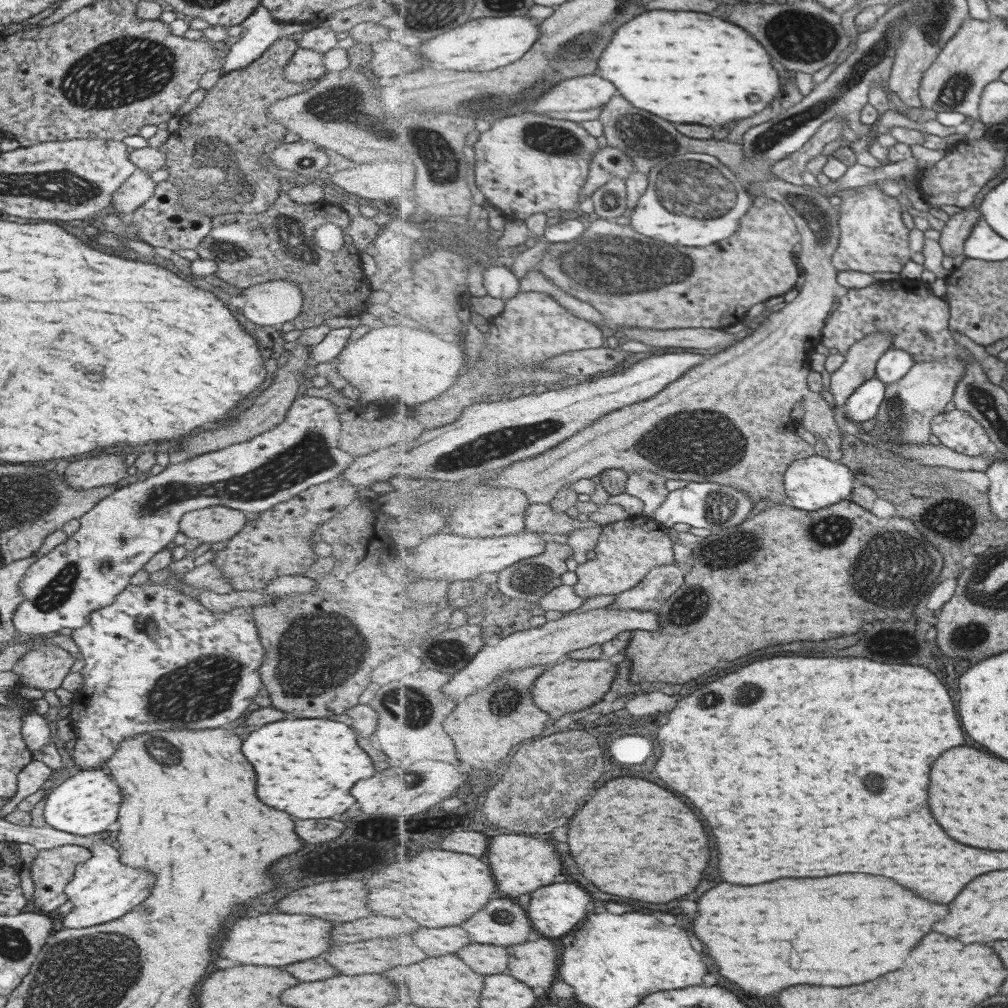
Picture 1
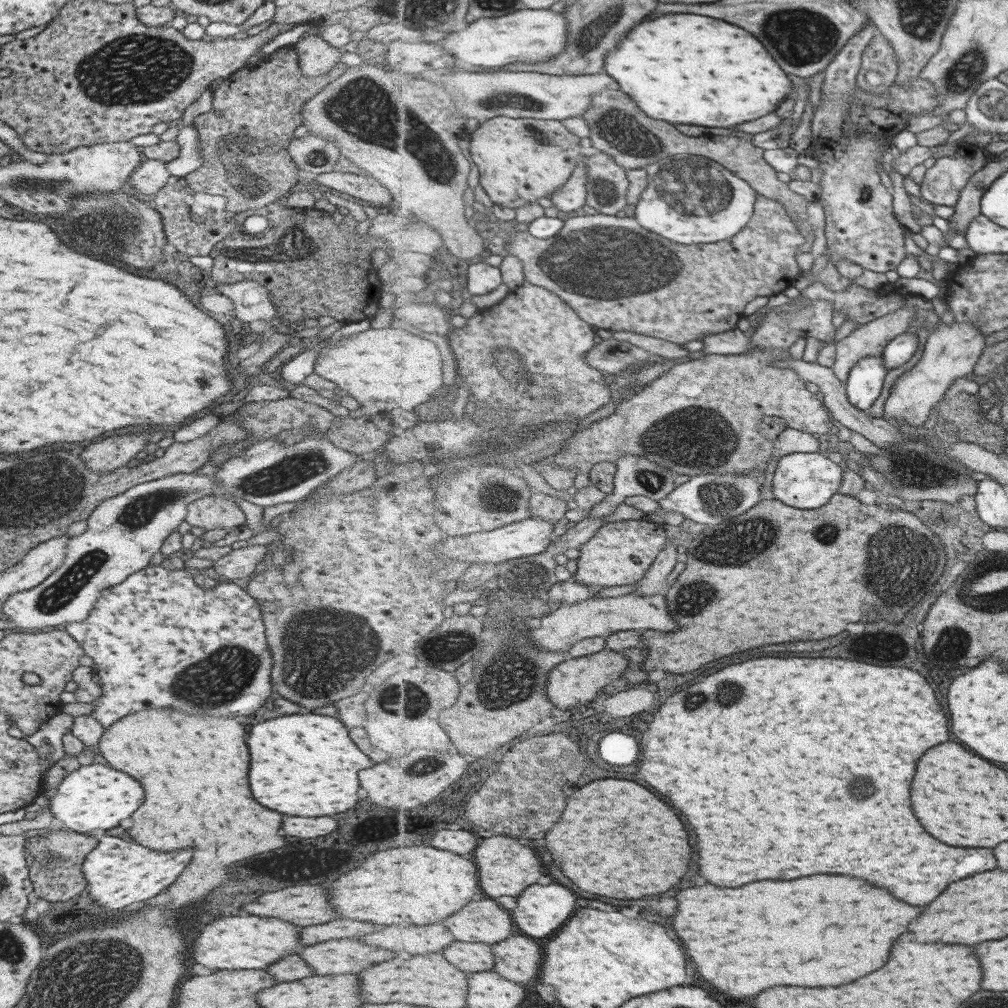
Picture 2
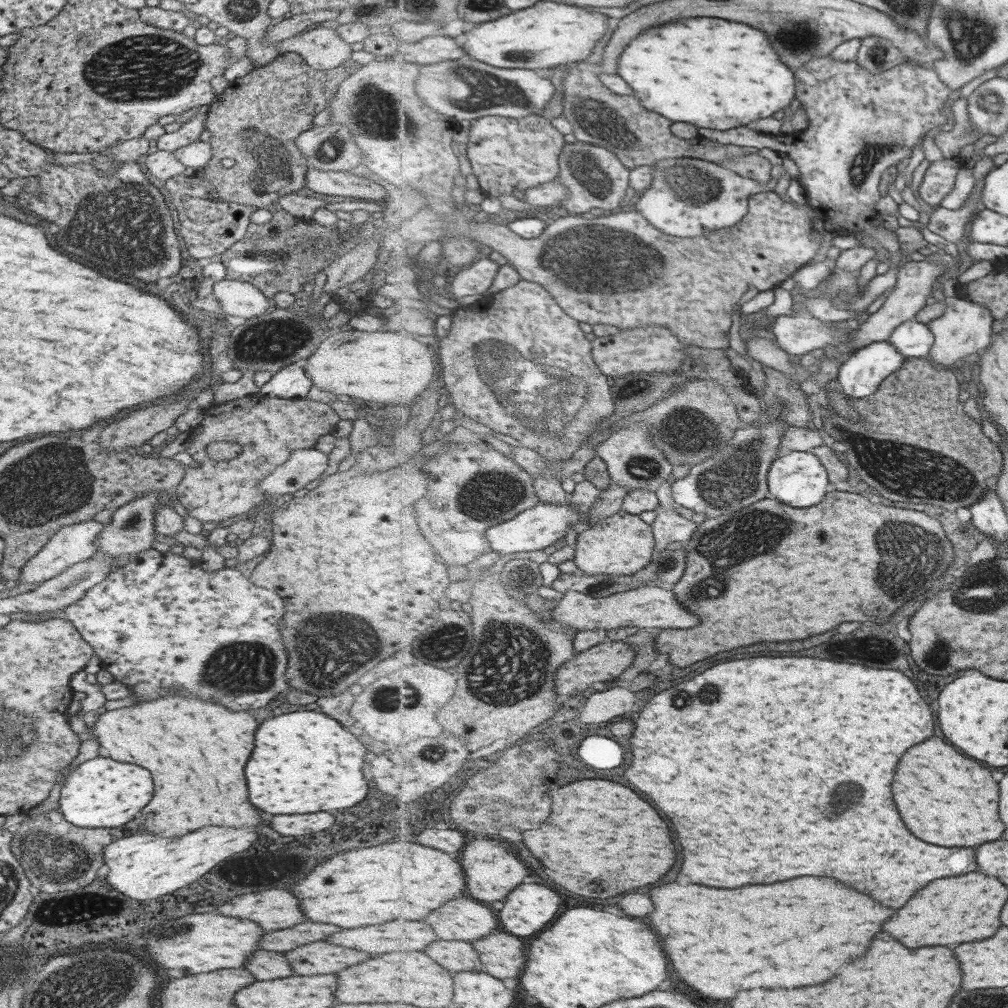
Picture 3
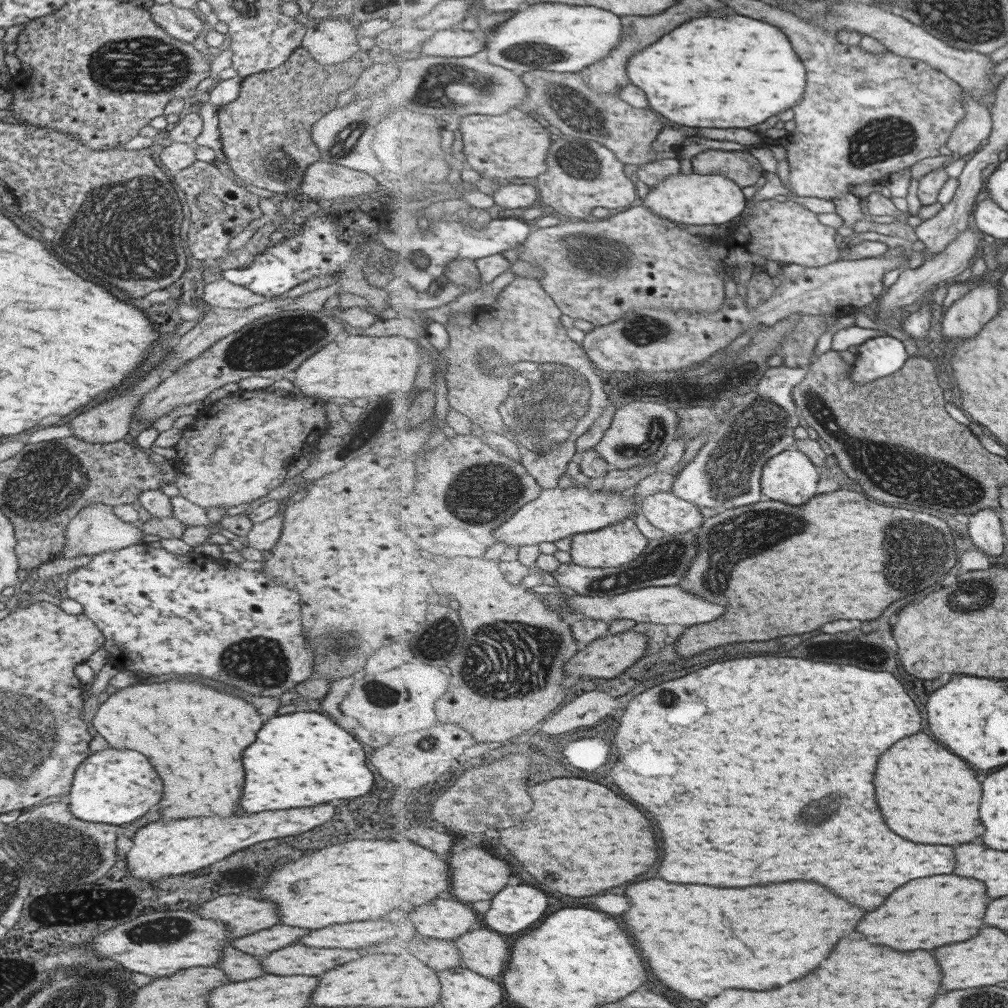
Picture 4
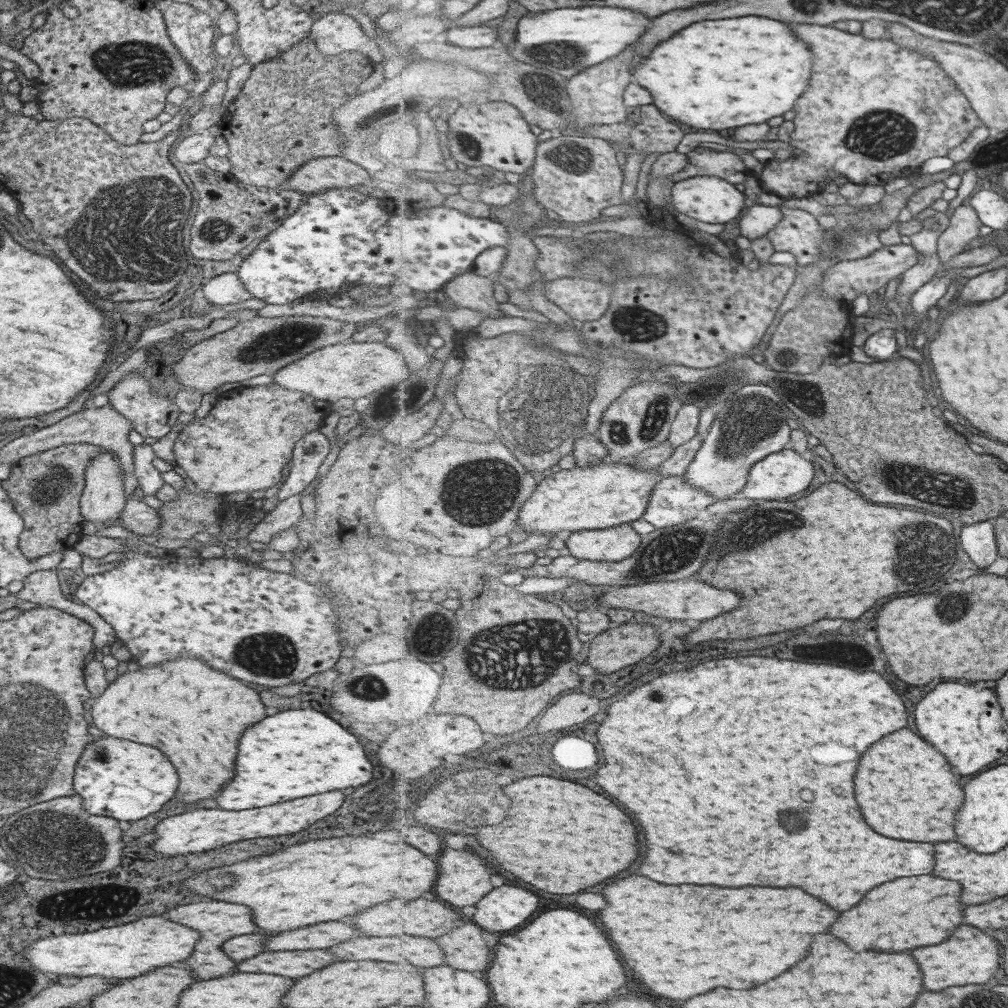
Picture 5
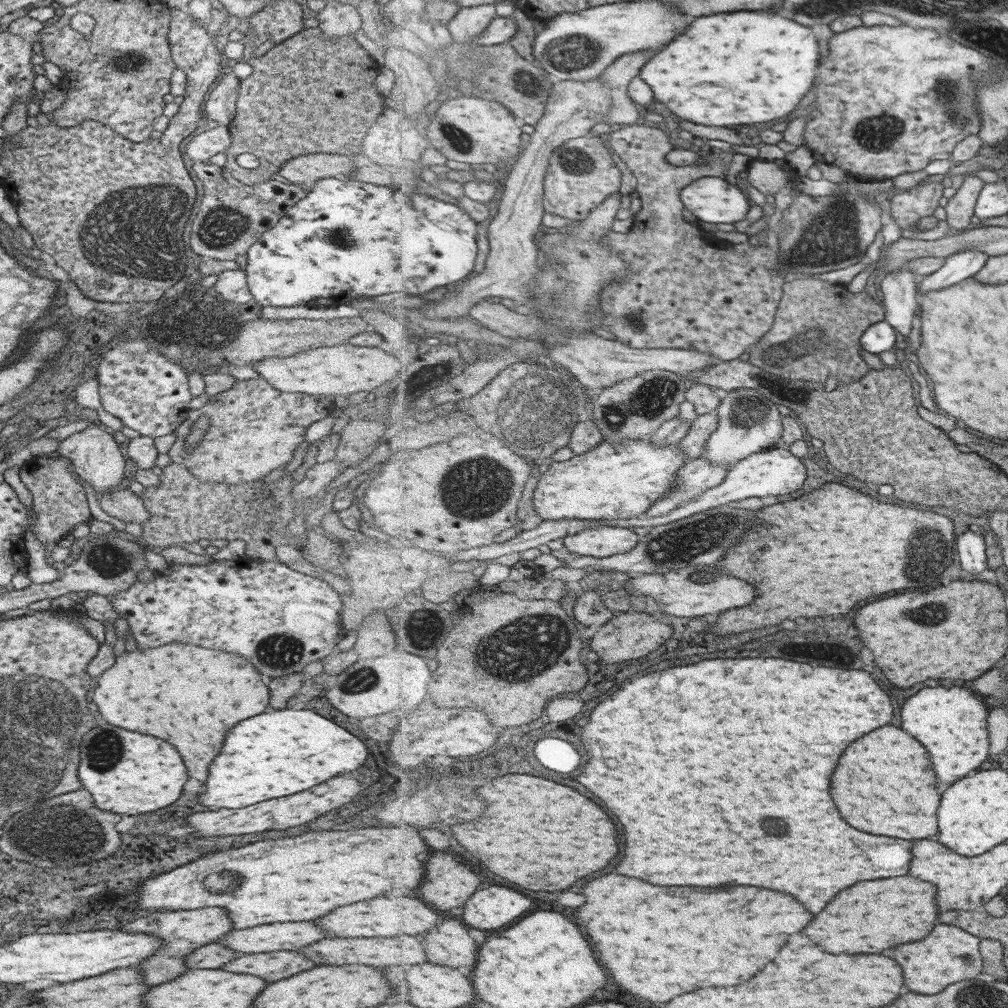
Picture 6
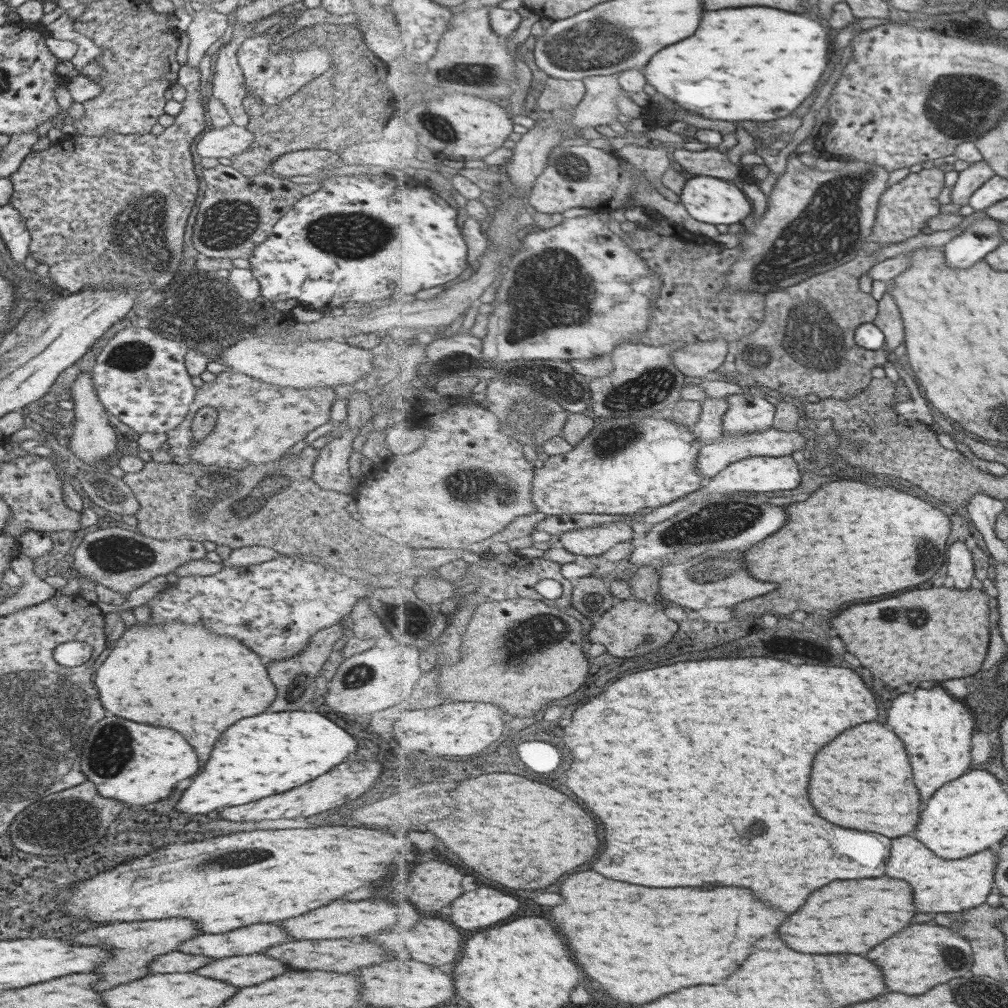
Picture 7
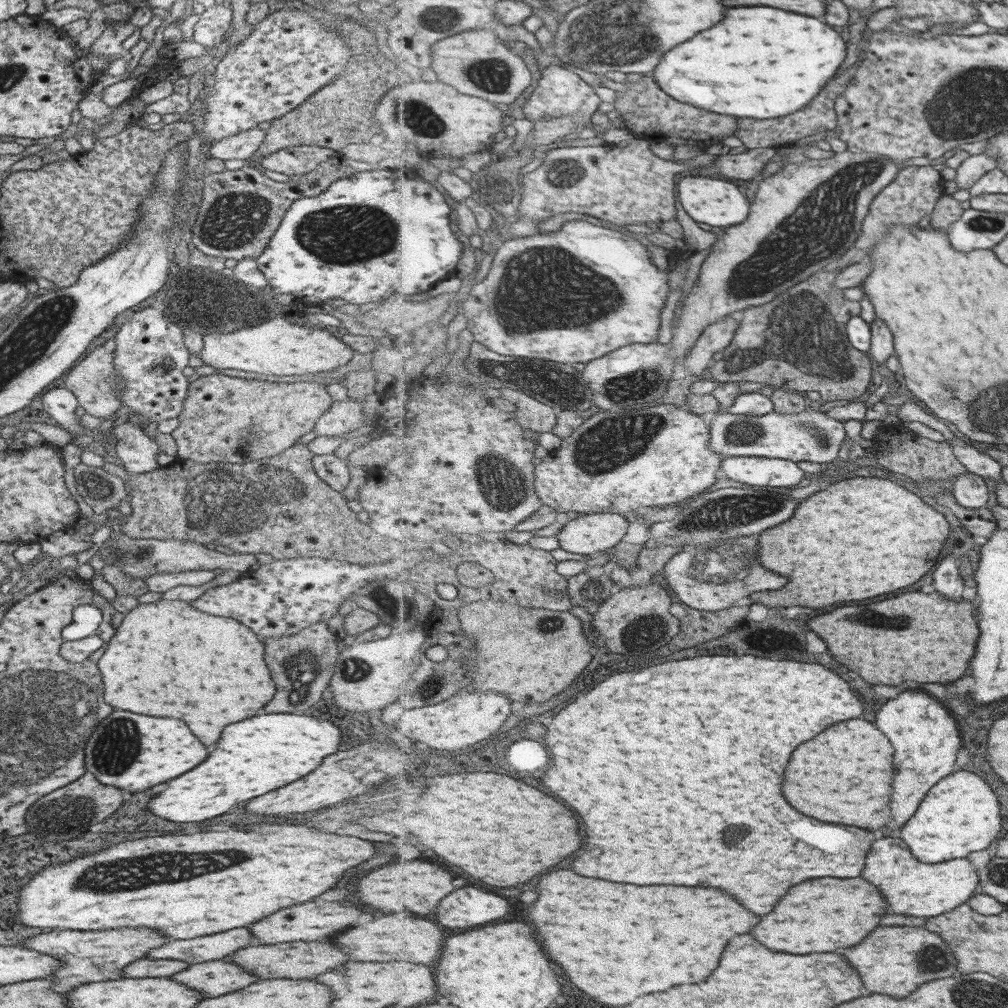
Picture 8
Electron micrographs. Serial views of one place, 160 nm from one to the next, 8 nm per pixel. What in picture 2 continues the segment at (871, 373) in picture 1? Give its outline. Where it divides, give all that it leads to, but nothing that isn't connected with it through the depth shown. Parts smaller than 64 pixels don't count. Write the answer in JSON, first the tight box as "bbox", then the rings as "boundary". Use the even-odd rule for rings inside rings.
{"bbox":[832,307,915,383],"boundary":[[[905,307],[856,328],[836,343],[837,356],[832,370],[845,383],[850,371],[866,356],[882,356],[885,347],[908,332],[915,318],[915,307]]]}

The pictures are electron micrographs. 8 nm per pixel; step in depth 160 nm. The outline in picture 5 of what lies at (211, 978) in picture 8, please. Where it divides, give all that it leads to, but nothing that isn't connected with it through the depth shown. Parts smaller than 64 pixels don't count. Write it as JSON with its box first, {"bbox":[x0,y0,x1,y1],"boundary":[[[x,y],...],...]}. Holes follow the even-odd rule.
{"bbox":[236,950,333,978],"boundary":[[[262,950],[259,954],[238,961],[236,970],[241,973],[263,973],[301,978],[333,962],[329,950],[301,950],[301,952],[271,952]]]}

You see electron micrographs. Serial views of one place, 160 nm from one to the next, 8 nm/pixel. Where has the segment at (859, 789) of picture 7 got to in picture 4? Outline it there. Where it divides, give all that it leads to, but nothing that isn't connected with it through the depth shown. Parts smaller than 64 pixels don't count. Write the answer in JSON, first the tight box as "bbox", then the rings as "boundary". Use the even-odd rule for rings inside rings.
{"bbox":[877,734,985,846],"boundary":[[[929,734],[909,736],[891,748],[885,756],[881,756],[881,772],[877,774],[877,796],[881,796],[881,810],[885,812],[885,820],[893,824],[895,832],[901,832],[907,840],[921,844],[947,844],[957,846],[965,842],[973,842],[975,838],[985,834],[985,824],[981,820],[981,800],[983,800],[983,784],[977,776],[977,770],[971,768],[963,758],[951,754],[945,746],[935,742]]]}

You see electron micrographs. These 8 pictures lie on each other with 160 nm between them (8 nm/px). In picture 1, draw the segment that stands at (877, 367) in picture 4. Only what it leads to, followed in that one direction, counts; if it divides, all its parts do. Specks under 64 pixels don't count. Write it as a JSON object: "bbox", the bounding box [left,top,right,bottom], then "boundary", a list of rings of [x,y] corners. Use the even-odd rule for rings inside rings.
{"bbox":[843,376,886,422],"boundary":[[[874,376],[860,386],[843,405],[846,419],[854,422],[867,422],[880,414],[881,405],[886,399],[886,383]]]}

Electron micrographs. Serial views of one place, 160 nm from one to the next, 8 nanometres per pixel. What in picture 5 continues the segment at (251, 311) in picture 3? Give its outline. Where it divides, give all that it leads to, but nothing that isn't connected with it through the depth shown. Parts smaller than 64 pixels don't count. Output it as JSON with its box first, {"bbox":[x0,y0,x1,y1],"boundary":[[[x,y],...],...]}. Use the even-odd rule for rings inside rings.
{"bbox":[202,272,252,305],"boundary":[[[233,272],[222,273],[206,280],[202,292],[211,305],[236,304],[252,297]]]}

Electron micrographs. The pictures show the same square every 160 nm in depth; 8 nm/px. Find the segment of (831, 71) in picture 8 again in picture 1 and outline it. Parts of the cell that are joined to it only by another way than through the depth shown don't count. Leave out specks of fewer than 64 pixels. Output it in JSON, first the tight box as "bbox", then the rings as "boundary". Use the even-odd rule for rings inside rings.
{"bbox":[599,10,781,126],"boundary":[[[653,10],[633,18],[615,32],[605,56],[601,56],[599,70],[637,108],[647,108],[665,120],[685,124],[717,126],[743,120],[765,110],[781,92],[781,78],[771,64],[771,54],[741,26],[703,12]]]}

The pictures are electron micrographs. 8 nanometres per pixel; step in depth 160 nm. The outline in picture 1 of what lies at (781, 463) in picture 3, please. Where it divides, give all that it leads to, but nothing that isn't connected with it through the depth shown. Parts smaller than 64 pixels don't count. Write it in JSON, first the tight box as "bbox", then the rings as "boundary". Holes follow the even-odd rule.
{"bbox":[784,455,859,512],"boundary":[[[819,455],[796,460],[788,468],[784,479],[785,488],[788,492],[788,503],[792,504],[795,508],[809,512],[831,507],[842,500],[850,499],[854,487],[859,481],[856,473],[846,464],[829,460],[828,457],[824,458]]]}

